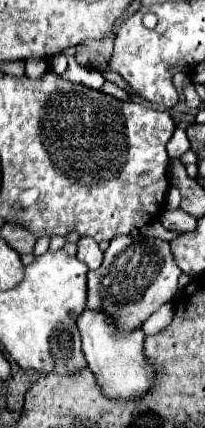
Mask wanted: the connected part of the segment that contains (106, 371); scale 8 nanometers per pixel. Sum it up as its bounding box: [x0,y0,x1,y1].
[77,310,155,400]

